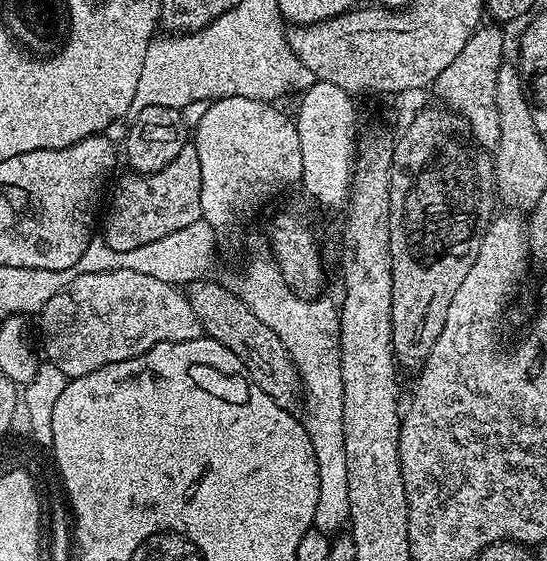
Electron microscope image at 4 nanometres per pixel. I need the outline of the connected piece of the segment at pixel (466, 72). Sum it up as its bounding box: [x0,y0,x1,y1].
[432,25,504,153]

